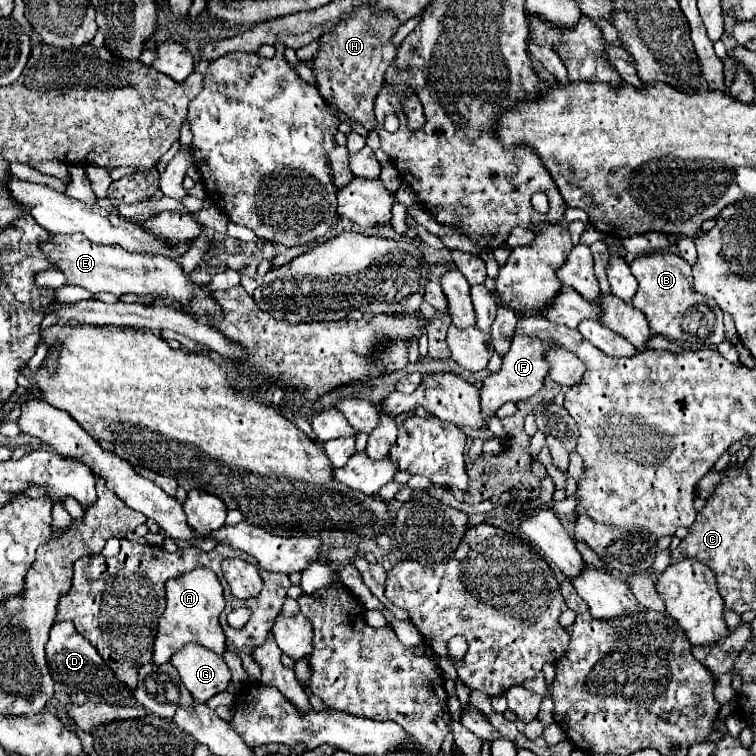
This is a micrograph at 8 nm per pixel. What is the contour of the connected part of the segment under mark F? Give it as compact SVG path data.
M517 335L511 341L511 349L503 355L503 365L497 373L491 373L485 377L483 387L481 387L481 415L483 415L483 429L487 429L489 419L495 417L495 411L507 403L507 401L523 401L533 397L541 387L543 387L543 379L549 371L549 365L545 361L545 351L547 347L551 347L551 343L543 343L539 339L533 337L525 337L525 335Z

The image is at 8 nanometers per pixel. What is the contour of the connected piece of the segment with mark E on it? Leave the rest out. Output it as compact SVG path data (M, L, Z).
M53 235L53 239L41 249L47 253L49 261L65 273L69 285L79 285L91 293L113 293L117 297L125 293L133 295L153 295L163 297L167 305L179 303L185 313L195 319L217 319L221 317L221 307L213 299L213 293L205 285L193 283L181 265L169 257L155 255L137 255L129 253L117 245L99 245L85 239L85 235Z

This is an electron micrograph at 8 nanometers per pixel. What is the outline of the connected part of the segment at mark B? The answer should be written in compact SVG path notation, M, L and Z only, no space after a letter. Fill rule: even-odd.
M655 251L637 257L631 263L631 273L639 281L639 289L633 297L633 307L643 311L653 333L667 337L669 341L683 341L689 345L719 345L729 341L723 331L723 311L715 299L709 299L693 289L691 265L681 255L671 251Z

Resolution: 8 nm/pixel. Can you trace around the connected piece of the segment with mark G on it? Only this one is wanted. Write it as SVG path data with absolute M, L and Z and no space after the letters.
M199 643L181 647L169 663L179 671L179 677L193 699L201 703L225 691L231 681L231 671L223 657Z

